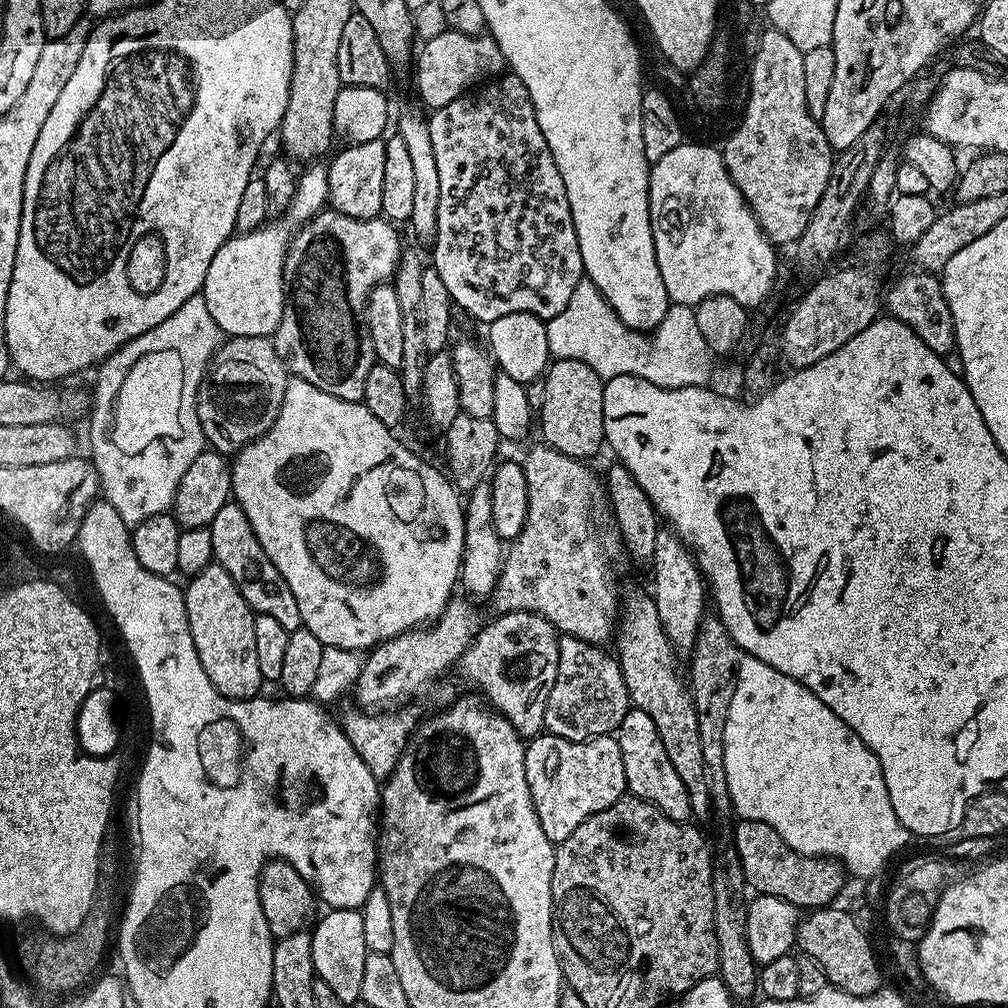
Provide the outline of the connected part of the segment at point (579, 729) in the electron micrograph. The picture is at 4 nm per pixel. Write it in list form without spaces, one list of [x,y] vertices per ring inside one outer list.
[[[560,636],[558,674],[544,715],[544,727],[551,735],[567,740],[591,740],[594,736],[615,733],[622,718],[626,718],[630,701],[620,661],[615,655],[607,656],[604,650],[577,636]]]

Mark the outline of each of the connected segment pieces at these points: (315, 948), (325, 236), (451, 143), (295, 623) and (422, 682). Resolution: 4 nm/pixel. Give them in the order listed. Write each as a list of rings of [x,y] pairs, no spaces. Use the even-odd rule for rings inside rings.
[[[340,908],[323,914],[313,927],[311,953],[317,977],[330,986],[338,1000],[346,1006],[352,1006],[360,1000],[363,967],[367,956],[363,937],[362,916],[359,909]]]
[[[322,210],[293,236],[288,257],[284,259],[284,282],[291,291],[286,296],[282,322],[270,339],[276,353],[284,359],[284,367],[295,379],[310,382],[318,390],[334,394],[334,398],[363,401],[366,374],[370,374],[377,358],[365,309],[356,308],[356,304],[363,305],[377,284],[391,281],[396,274],[402,251],[396,228],[395,223],[384,218],[363,220],[335,210]]]
[[[504,74],[475,90],[469,90],[464,95],[454,98],[454,102],[446,102],[446,106],[435,109],[427,117],[430,138],[434,146],[434,162],[438,162],[438,222],[434,226],[436,245],[432,248],[431,267],[436,269],[440,285],[448,297],[452,299],[457,309],[469,312],[476,320],[481,320],[484,326],[494,323],[506,314],[534,314],[545,322],[553,320],[562,310],[566,310],[566,302],[577,295],[580,280],[585,279],[582,250],[578,246],[578,234],[574,230],[574,218],[570,210],[570,202],[566,198],[566,186],[562,182],[562,174],[558,174],[558,166],[552,157],[550,146],[538,126],[536,111],[532,105],[526,86],[515,74]]]
[[[230,502],[214,514],[212,523],[208,525],[210,538],[214,542],[213,561],[234,578],[234,586],[246,598],[253,613],[278,618],[288,633],[298,630],[302,626],[302,614],[298,614],[298,602],[294,598],[294,590],[286,586],[286,578],[278,574],[278,566],[266,558],[266,550],[262,550],[262,542],[258,542],[258,534],[254,534],[254,526],[250,526],[250,518],[240,509],[239,504]]]
[[[453,598],[431,627],[421,626],[376,645],[365,655],[362,674],[356,679],[355,703],[364,710],[388,710],[408,702],[435,676],[455,665],[478,631],[476,612],[464,600]]]

